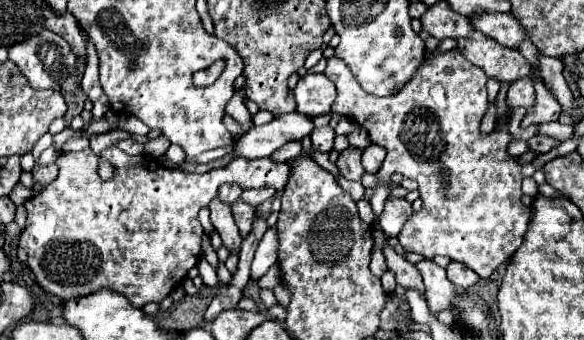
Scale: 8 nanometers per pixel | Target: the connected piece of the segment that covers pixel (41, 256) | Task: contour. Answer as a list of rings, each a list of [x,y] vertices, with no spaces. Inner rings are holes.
[[[116,146],[106,148],[100,156],[94,154],[90,148],[80,150],[80,152],[64,152],[64,154],[60,154],[60,158],[56,160],[58,178],[52,180],[42,194],[32,196],[30,200],[24,202],[26,212],[28,212],[28,220],[26,220],[26,228],[20,234],[20,248],[26,250],[26,254],[28,254],[28,266],[34,272],[34,280],[40,284],[40,288],[44,292],[50,292],[50,294],[62,298],[62,300],[82,298],[82,296],[88,296],[88,294],[92,294],[92,292],[96,292],[100,288],[110,288],[110,290],[116,290],[116,292],[124,294],[136,308],[142,308],[148,302],[162,302],[170,294],[170,290],[184,280],[184,276],[188,274],[188,270],[192,266],[196,266],[198,260],[200,260],[200,242],[202,242],[204,228],[198,222],[198,212],[200,212],[200,208],[208,206],[214,200],[214,196],[218,194],[218,188],[222,184],[236,184],[242,190],[244,188],[276,188],[276,190],[284,190],[284,186],[288,182],[288,174],[290,174],[290,166],[288,164],[282,164],[282,162],[276,162],[272,156],[270,158],[260,158],[258,162],[246,162],[244,158],[234,158],[228,166],[218,168],[218,170],[210,170],[210,172],[204,172],[204,174],[190,174],[190,172],[182,172],[182,170],[170,170],[170,168],[164,168],[156,158],[152,158],[148,154],[130,156],[130,154],[122,152],[122,150],[118,150]],[[100,156],[104,156],[110,164],[116,166],[116,176],[114,178],[102,180],[98,176],[98,158]]]

